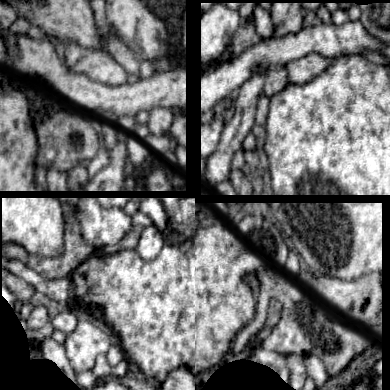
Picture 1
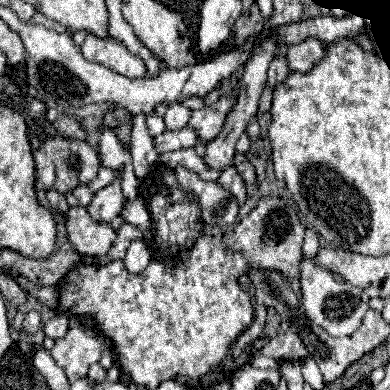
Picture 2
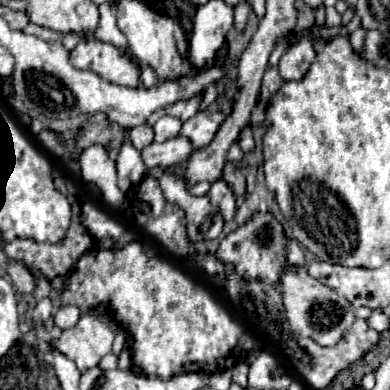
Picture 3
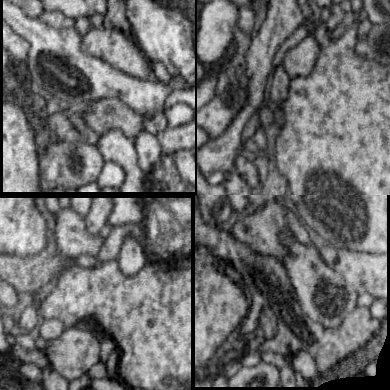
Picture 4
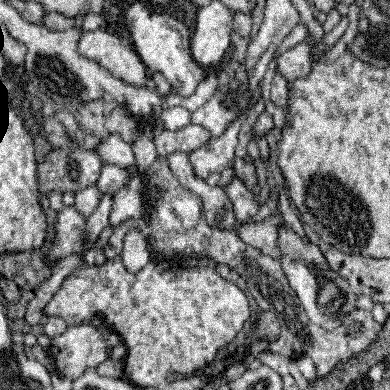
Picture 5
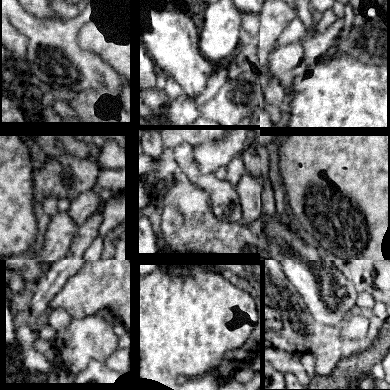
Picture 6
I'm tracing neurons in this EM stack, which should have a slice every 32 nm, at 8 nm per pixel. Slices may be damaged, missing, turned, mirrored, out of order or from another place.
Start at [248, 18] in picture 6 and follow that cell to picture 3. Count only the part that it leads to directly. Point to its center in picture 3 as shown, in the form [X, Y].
[242, 13]

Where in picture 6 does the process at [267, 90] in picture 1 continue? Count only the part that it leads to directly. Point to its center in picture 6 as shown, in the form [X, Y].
[275, 94]

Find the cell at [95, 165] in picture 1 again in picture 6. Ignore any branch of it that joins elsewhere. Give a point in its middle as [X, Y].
[110, 182]

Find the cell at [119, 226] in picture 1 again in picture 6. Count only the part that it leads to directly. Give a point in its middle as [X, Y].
[58, 239]

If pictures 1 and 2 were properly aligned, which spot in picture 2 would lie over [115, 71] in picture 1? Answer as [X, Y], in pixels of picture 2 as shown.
[132, 64]

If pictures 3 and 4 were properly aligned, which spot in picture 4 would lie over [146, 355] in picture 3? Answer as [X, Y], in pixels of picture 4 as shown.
[131, 367]

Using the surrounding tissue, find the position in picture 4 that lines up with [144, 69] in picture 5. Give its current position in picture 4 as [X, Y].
[147, 65]

